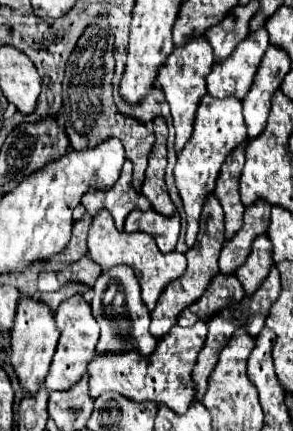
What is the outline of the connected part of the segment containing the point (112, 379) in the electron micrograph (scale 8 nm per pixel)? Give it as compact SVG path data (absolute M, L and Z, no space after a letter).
M196 321L192 327L174 325L170 333L158 341L156 351L150 357L142 357L136 351L130 353L106 353L98 355L88 365L90 375L90 397L98 399L106 391L116 391L136 403L152 401L156 405L168 405L174 413L186 413L194 399L194 381L190 377L196 357L206 341L206 321Z

